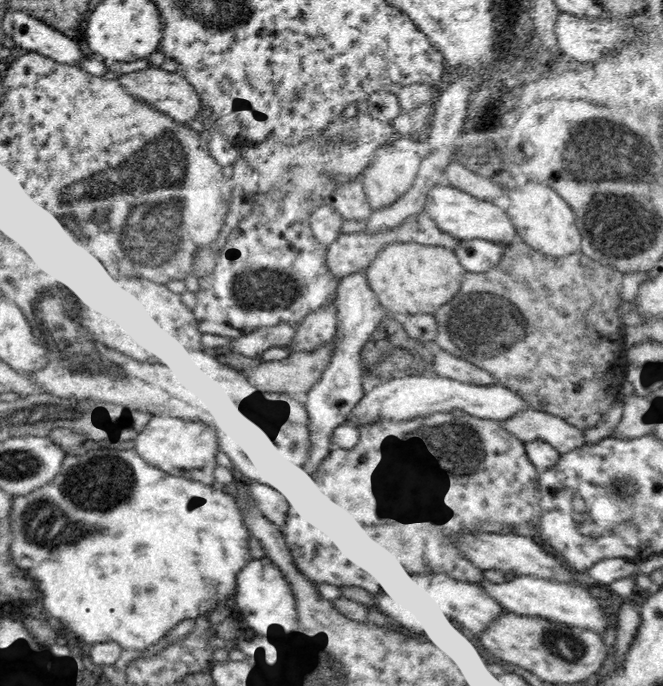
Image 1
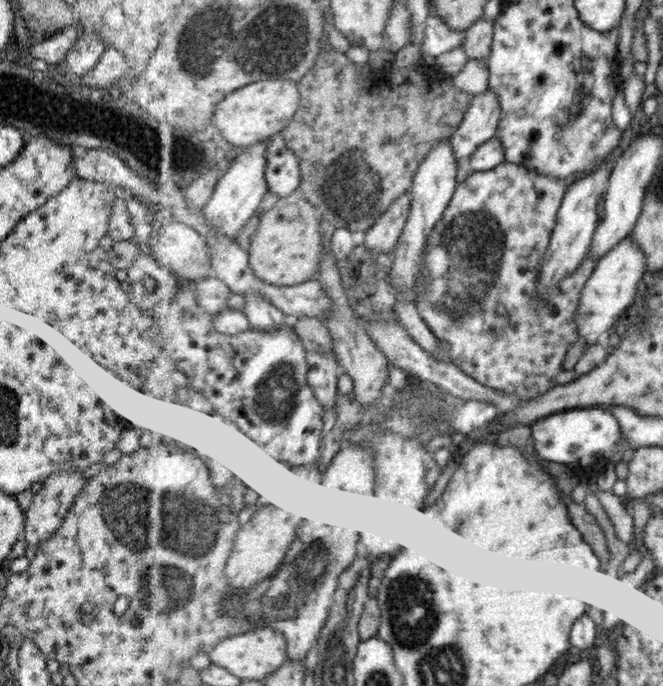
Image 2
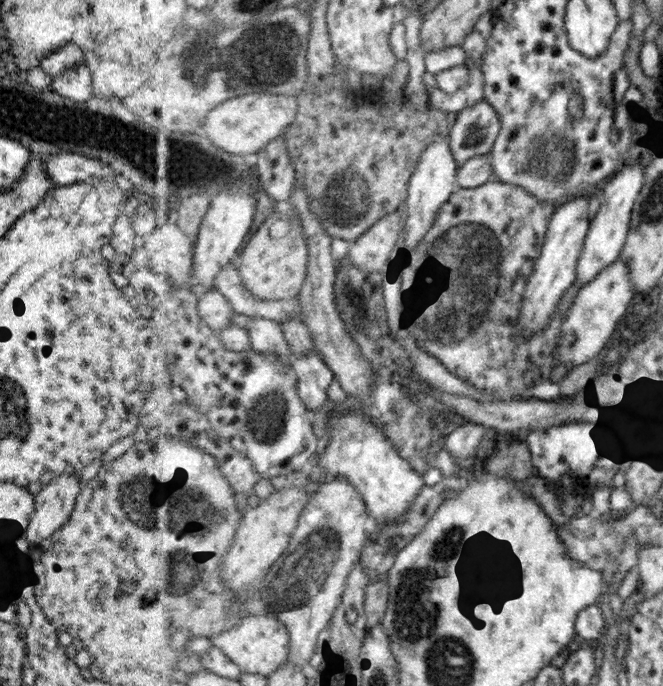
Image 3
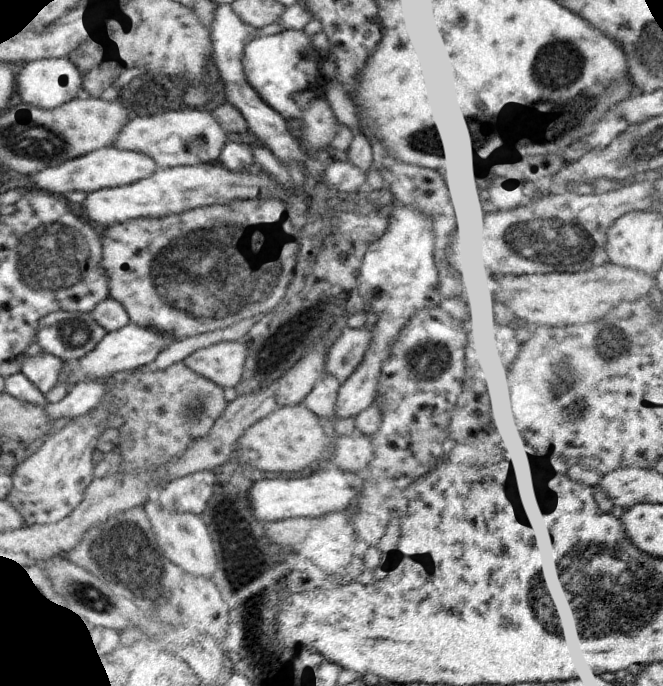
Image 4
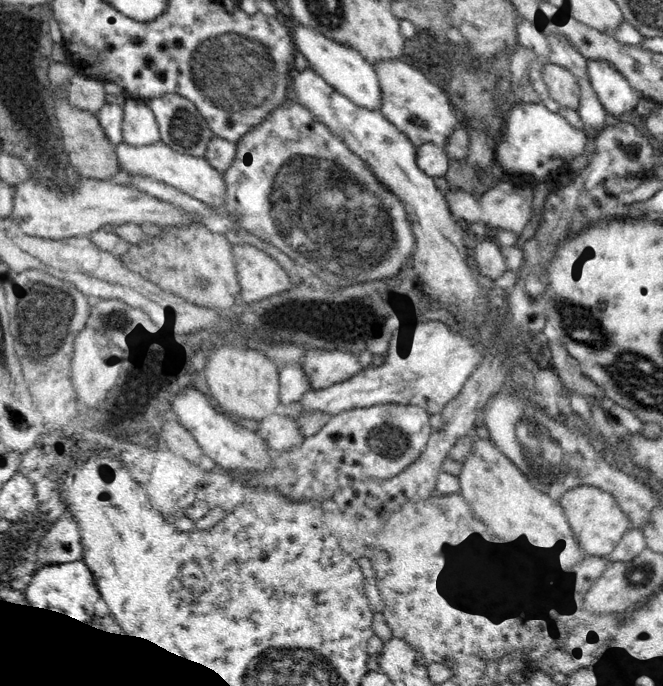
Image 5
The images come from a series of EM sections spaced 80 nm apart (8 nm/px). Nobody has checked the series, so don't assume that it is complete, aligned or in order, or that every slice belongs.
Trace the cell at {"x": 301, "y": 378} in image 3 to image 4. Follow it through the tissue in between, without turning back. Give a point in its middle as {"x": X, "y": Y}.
{"x": 344, "y": 353}

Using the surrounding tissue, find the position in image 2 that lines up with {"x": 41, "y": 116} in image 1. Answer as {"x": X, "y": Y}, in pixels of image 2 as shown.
{"x": 54, "y": 622}

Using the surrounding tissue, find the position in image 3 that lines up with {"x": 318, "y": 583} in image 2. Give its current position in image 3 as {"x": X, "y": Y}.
{"x": 324, "y": 571}

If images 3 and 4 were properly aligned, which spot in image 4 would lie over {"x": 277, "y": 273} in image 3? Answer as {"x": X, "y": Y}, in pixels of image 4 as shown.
{"x": 284, "y": 431}

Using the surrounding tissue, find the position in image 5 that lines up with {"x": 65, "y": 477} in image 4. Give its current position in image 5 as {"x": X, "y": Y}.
{"x": 65, "y": 214}

